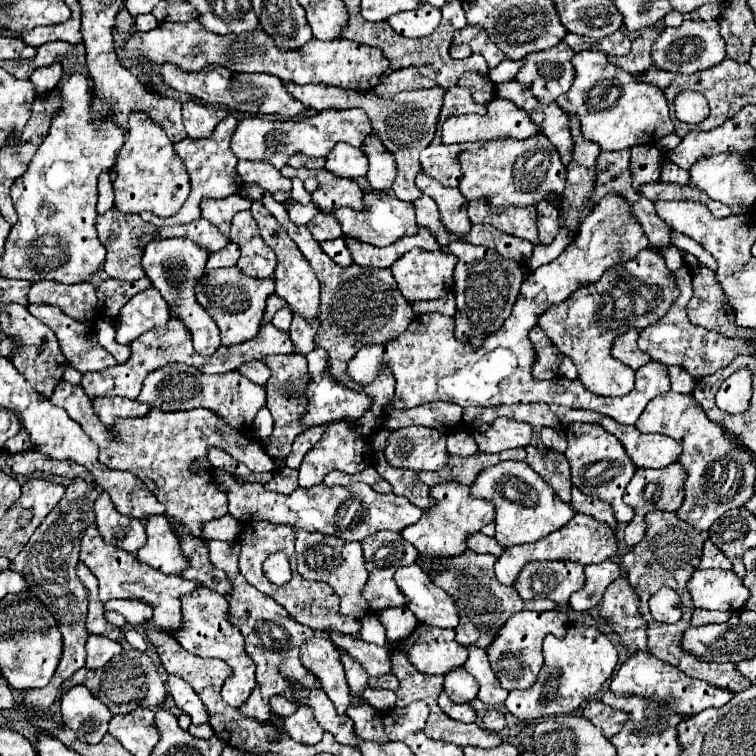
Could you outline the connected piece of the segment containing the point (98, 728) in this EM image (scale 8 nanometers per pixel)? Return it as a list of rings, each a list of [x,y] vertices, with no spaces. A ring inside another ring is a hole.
[[[83,685],[69,689],[61,697],[61,717],[63,725],[75,731],[85,743],[99,743],[111,721],[107,705],[95,699],[95,695]]]

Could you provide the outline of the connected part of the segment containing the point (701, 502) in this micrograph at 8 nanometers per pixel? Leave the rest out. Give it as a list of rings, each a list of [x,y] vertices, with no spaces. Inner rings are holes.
[[[667,391],[651,399],[651,403],[647,403],[645,411],[637,419],[635,427],[641,433],[667,435],[683,447],[677,463],[681,463],[681,467],[687,471],[687,477],[683,485],[685,499],[677,509],[677,515],[697,531],[707,531],[717,517],[721,517],[727,509],[745,505],[745,501],[753,493],[755,465],[751,463],[749,453],[725,439],[723,427],[709,421],[707,415],[703,415],[699,403],[691,399],[691,395]]]

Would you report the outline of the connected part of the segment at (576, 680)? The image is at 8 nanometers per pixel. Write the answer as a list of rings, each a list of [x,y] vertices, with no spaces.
[[[581,623],[581,629],[575,633],[577,637],[559,639],[555,635],[547,635],[543,641],[543,667],[537,675],[537,681],[529,689],[513,689],[505,699],[505,707],[519,719],[535,719],[543,715],[561,715],[573,713],[581,707],[583,701],[591,699],[601,685],[611,677],[617,665],[617,649],[613,643],[599,633],[595,627]]]

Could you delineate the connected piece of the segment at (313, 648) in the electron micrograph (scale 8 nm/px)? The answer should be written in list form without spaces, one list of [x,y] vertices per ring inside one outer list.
[[[315,635],[309,639],[301,651],[301,663],[321,681],[323,691],[333,701],[339,715],[345,715],[351,705],[367,705],[363,697],[351,695],[341,663],[341,651],[331,643],[329,637]]]

